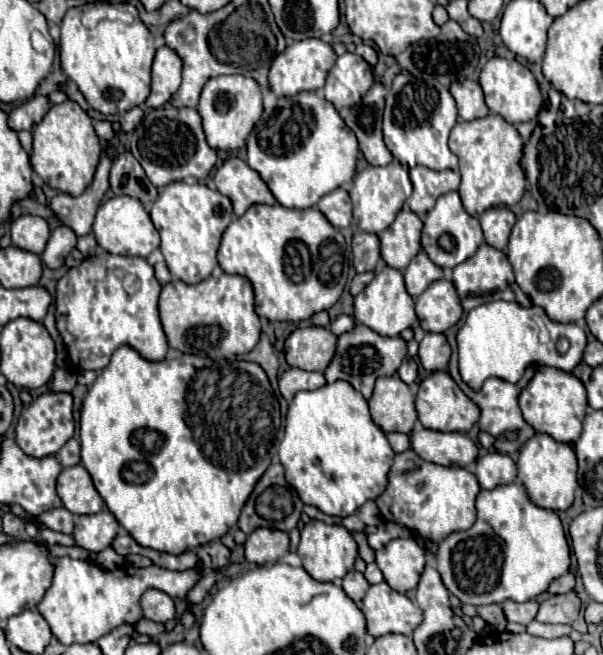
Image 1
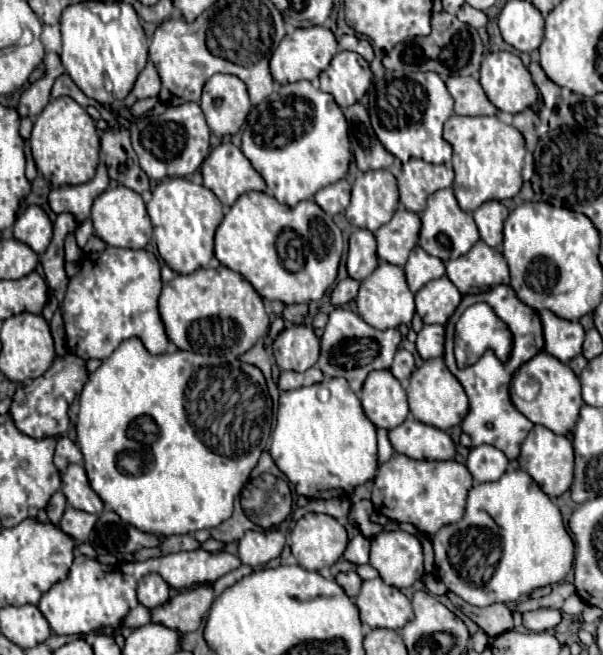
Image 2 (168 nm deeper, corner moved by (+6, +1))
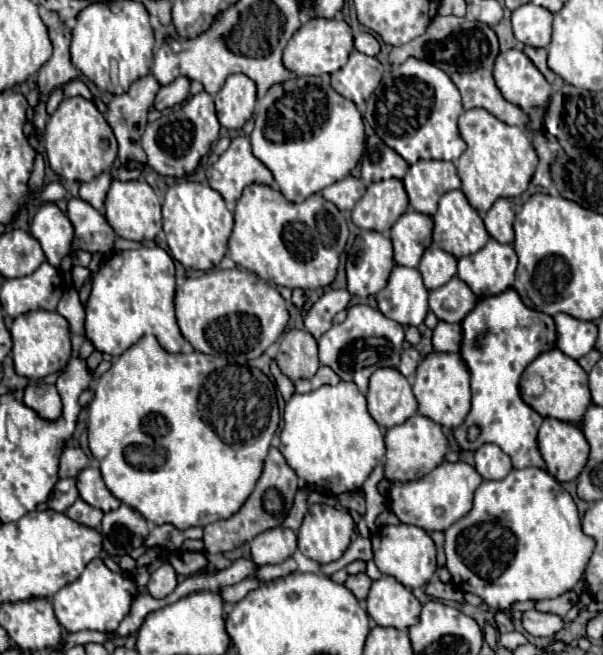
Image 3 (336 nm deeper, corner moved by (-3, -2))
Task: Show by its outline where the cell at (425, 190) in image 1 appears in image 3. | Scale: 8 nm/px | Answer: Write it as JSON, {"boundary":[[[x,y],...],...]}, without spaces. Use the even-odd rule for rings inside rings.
{"boundary":[[[417,161],[409,167],[405,179],[405,189],[409,195],[409,205],[425,215],[435,215],[439,197],[447,191],[459,189],[461,181],[457,177],[455,165],[451,161]]]}

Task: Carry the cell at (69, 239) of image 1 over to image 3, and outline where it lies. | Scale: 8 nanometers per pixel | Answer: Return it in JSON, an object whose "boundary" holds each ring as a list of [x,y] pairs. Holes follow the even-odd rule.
{"boundary":[[[73,197],[67,205],[67,217],[75,227],[75,239],[73,239],[75,251],[89,247],[91,239],[91,253],[99,252],[107,257],[114,253],[117,235],[107,223],[107,219],[95,207],[91,207],[87,201],[79,197]]]}

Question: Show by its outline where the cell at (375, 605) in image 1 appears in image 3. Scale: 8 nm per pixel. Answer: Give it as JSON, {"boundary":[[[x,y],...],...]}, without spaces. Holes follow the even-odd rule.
{"boundary":[[[383,575],[371,585],[367,597],[367,613],[381,627],[407,629],[419,621],[421,603],[395,577]]]}

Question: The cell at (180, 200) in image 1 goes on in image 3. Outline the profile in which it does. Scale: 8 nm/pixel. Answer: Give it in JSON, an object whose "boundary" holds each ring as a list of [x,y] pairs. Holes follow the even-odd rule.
{"boundary":[[[179,181],[171,185],[163,199],[163,231],[171,255],[185,267],[209,271],[223,259],[227,239],[233,229],[233,213],[225,207],[223,197],[209,185]]]}

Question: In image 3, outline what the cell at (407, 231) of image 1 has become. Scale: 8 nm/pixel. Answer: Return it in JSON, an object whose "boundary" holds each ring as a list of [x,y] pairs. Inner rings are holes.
{"boundary":[[[407,211],[391,229],[391,241],[395,249],[395,263],[405,267],[417,267],[423,251],[431,245],[433,219],[429,215]]]}

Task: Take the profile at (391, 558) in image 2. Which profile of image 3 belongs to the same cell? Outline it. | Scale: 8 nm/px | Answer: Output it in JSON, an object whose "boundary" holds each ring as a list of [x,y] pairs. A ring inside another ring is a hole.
{"boundary":[[[407,523],[385,525],[371,535],[371,543],[373,543],[373,561],[379,567],[379,571],[395,577],[407,589],[427,585],[433,573],[437,571],[435,543],[429,537],[429,533],[417,525],[407,525]]]}

